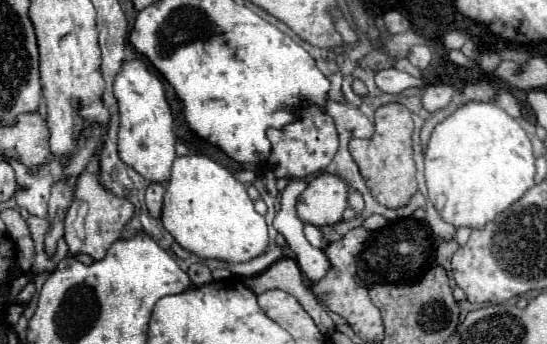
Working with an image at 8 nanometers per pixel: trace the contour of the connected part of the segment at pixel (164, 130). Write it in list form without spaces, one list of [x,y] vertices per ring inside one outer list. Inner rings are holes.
[[[133,58],[123,62],[119,74],[115,76],[113,92],[119,106],[119,158],[135,168],[149,182],[167,182],[171,174],[171,164],[175,160],[175,134],[173,134],[173,114],[165,100],[165,90],[161,78],[141,60]]]

